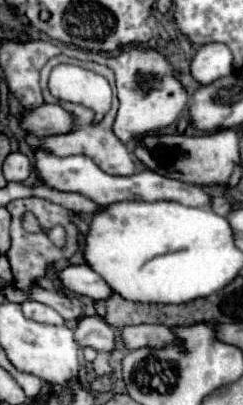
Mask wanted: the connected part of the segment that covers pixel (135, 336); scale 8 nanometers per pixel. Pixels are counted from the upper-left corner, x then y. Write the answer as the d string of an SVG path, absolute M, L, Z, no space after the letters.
M140 324L140 326L126 326L120 332L120 338L128 350L144 348L144 346L156 346L162 348L166 346L174 336L170 328L166 326L156 326L156 324Z

